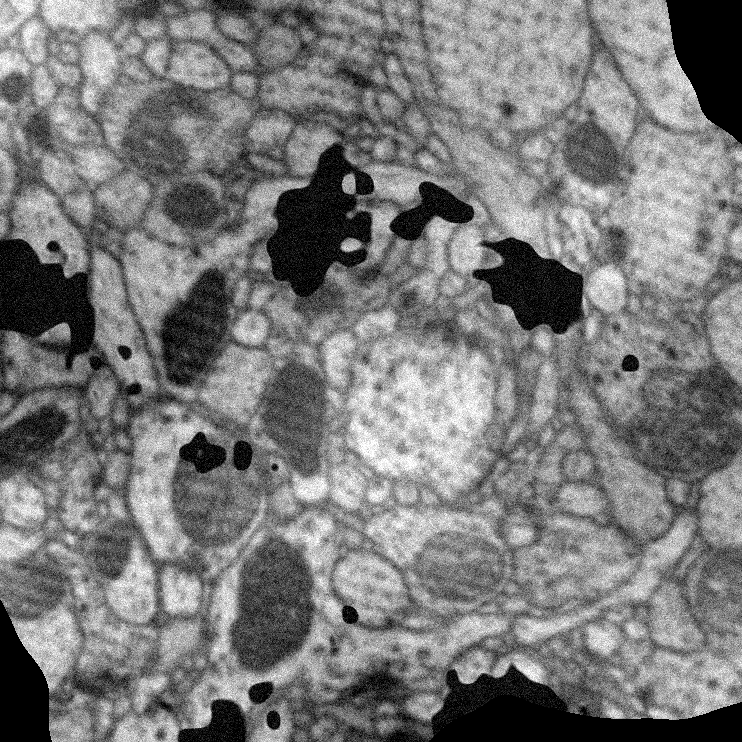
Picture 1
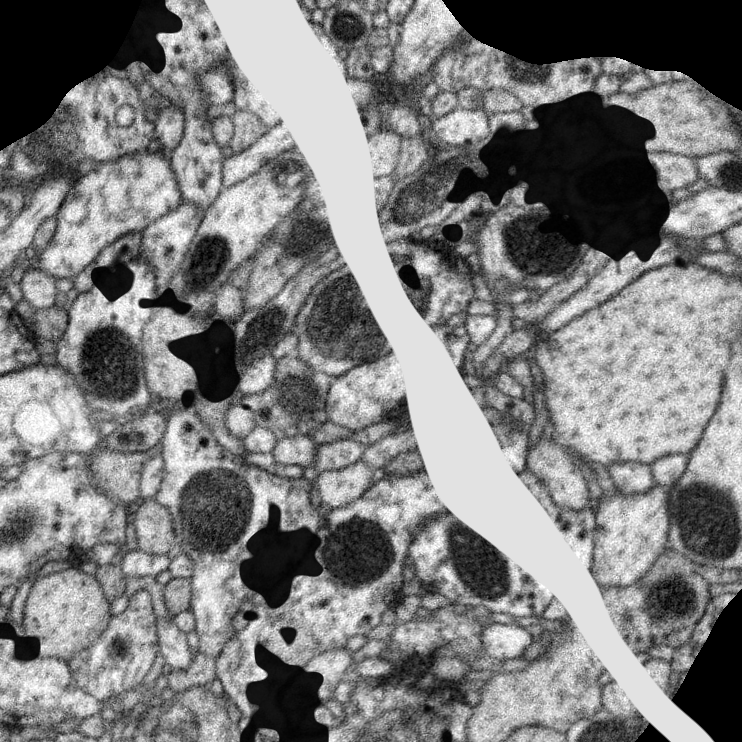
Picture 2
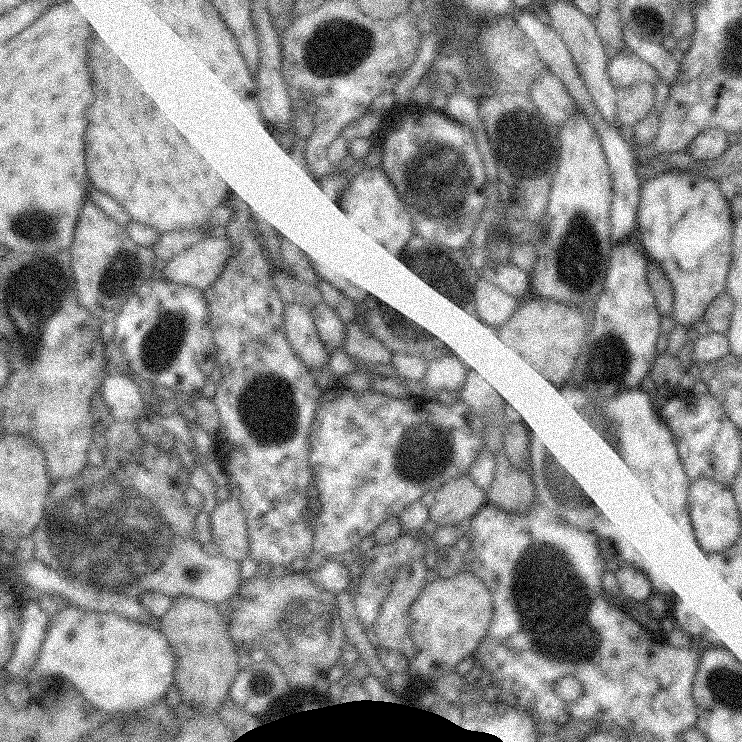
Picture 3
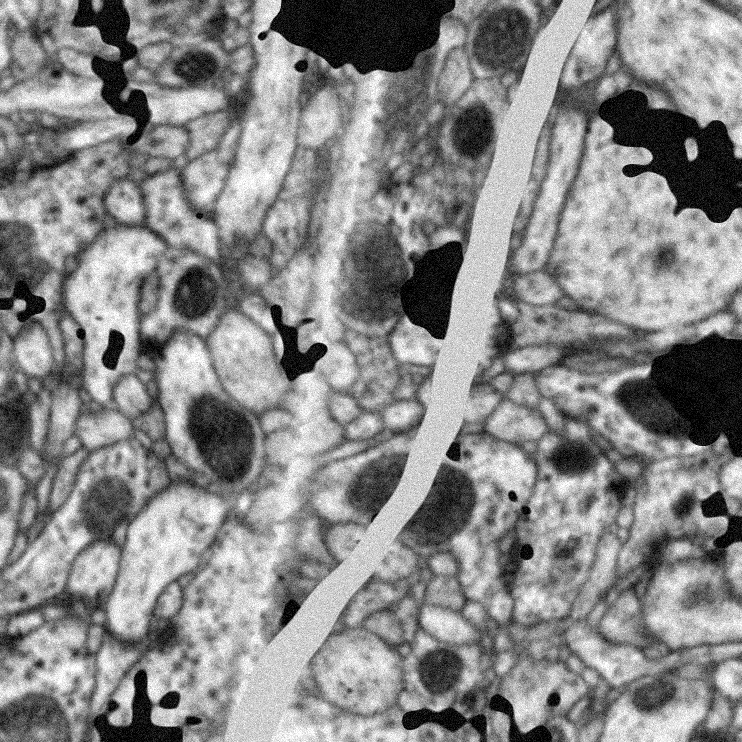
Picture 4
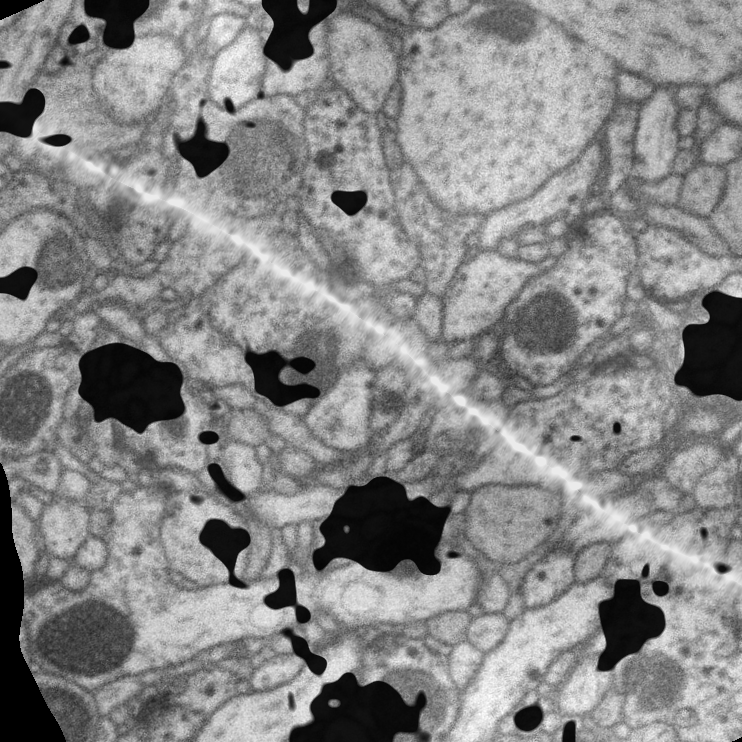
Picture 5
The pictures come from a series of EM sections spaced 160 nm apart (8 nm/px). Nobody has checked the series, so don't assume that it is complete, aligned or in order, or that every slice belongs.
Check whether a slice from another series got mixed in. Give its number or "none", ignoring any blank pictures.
none

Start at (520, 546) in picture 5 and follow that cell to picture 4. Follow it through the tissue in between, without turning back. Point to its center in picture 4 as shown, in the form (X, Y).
(242, 354)

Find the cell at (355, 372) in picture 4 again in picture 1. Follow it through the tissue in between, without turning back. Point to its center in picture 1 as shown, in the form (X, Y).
(251, 329)

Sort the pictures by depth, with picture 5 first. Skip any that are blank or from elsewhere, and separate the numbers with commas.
5, 4, 2, 3, 1

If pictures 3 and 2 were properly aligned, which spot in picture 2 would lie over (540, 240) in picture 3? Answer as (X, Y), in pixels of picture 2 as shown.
(233, 295)

